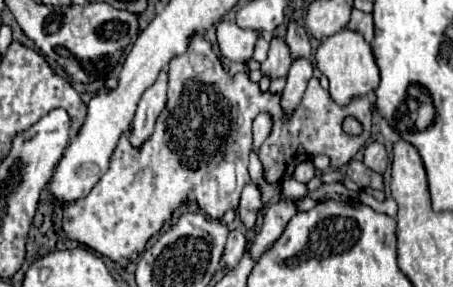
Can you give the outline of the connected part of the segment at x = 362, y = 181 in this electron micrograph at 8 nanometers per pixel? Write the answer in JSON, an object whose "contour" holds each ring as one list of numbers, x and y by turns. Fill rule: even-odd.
{"contour":[[351,160,349,166,347,166,347,178,353,180,359,188,377,188,377,190,383,190,383,176,369,170,363,162,359,160]]}

